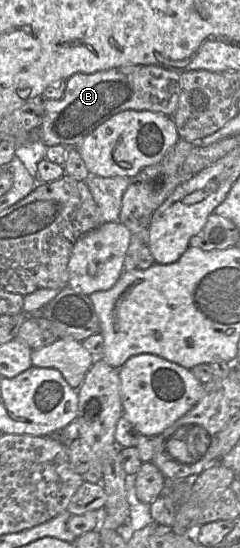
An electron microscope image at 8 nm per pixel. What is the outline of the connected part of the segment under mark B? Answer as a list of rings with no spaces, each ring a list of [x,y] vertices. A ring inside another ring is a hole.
[[[123,65],[92,74],[76,73],[66,80],[62,98],[43,101],[44,117],[37,129],[37,138],[45,146],[78,147],[87,135],[110,117],[126,110],[152,111],[172,117],[180,96],[180,72],[155,65]]]

